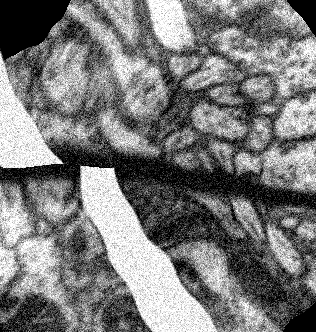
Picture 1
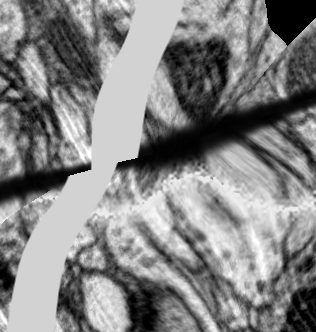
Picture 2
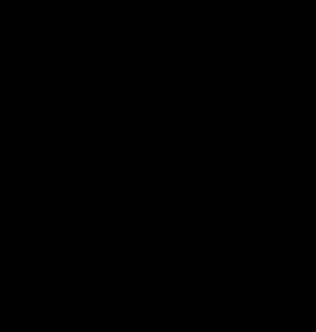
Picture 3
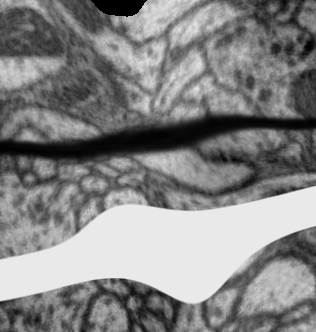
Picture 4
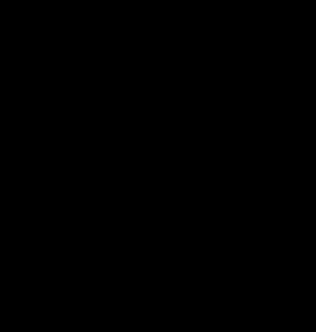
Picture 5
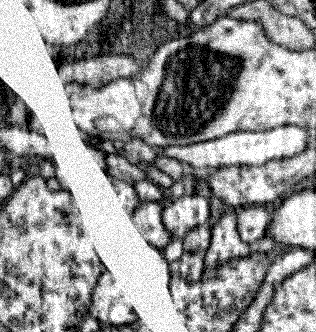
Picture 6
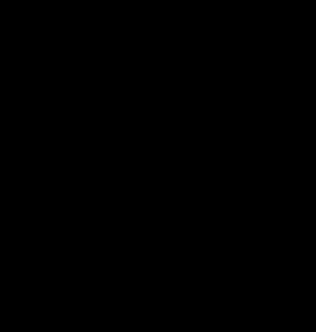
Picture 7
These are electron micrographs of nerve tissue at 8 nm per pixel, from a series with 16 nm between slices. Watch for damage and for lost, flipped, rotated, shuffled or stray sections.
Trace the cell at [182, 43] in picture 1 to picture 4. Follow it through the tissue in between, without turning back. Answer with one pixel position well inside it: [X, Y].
[278, 284]

